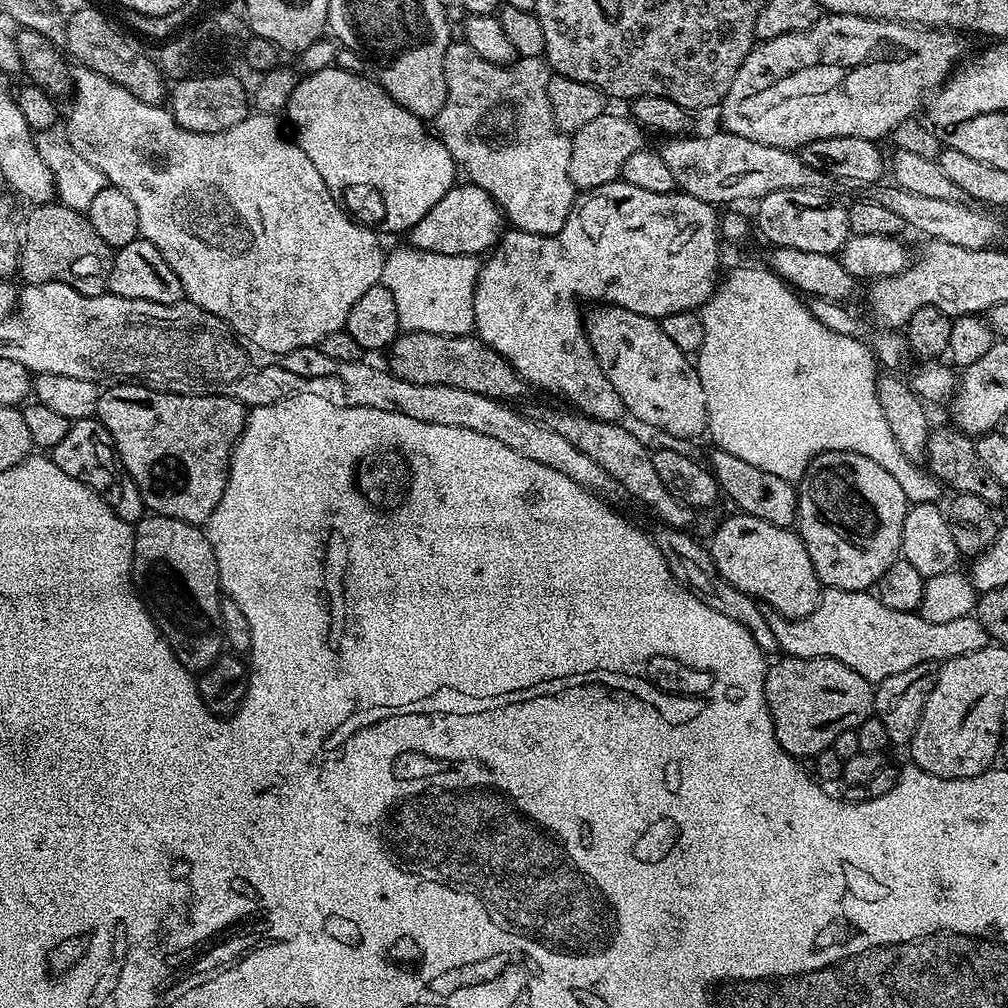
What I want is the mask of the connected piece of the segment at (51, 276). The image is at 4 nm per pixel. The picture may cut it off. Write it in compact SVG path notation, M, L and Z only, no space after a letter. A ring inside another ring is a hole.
M59 202L37 204L31 211L24 220L24 228L22 224L22 239L18 244L19 275L24 275L29 284L62 282L84 296L105 295L114 252L98 238L87 215Z

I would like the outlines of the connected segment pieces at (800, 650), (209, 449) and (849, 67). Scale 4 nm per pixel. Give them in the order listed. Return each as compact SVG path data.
M829 588L823 593L820 604L805 620L786 620L775 614L768 616L770 630L780 643L780 652L788 656L797 656L813 660L814 658L828 658L837 660L850 666L862 678L879 682L890 678L890 674L902 674L902 670L910 670L910 666L918 666L922 662L936 664L946 660L953 660L962 654L974 654L974 650L989 647L988 632L978 622L975 615L957 618L954 622L940 622L934 624L926 622L916 612L899 612L890 610L890 606L882 606L882 602L871 591L843 592L837 588Z
M116 382L101 391L100 401L96 407L96 416L106 426L106 430L116 447L116 452L120 455L120 460L124 463L124 468L130 474L130 478L134 478L134 482L144 499L145 509L149 513L178 518L182 522L190 522L197 526L207 525L210 514L214 514L214 506L218 506L218 502L222 502L222 494L226 490L226 482L228 481L228 463L234 458L236 441L244 432L246 406L242 402L225 396L183 396L173 392L160 392L157 388L147 388L144 384L135 382Z
M837 12L821 15L820 20L814 22L814 26L810 26L805 32L782 34L782 38L761 40L752 47L750 54L742 62L742 66L738 66L738 74L734 74L734 82L730 82L730 90L719 105L718 113L720 112L721 118L724 119L723 131L733 132L742 138L750 138L750 142L762 142L766 146L789 150L799 150L818 138L853 136L877 142L883 141L883 136L884 139L891 137L892 131L902 122L911 120L917 115L916 107L919 106L920 99L924 95L927 97L947 80L949 72L956 67L962 56L959 39L961 40L961 37L955 31L946 28L925 28L914 24L901 24L899 20L875 20L865 16L851 16Z

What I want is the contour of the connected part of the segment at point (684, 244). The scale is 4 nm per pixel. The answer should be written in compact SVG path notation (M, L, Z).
M619 179L610 182L606 186L589 188L581 191L572 203L570 214L566 218L566 226L558 230L558 234L553 236L539 236L519 230L508 230L501 235L498 243L487 253L486 259L480 265L480 273L476 279L476 289L474 290L474 329L475 335L480 337L486 346L498 350L510 366L518 373L527 385L534 384L546 392L554 392L558 396L565 396L575 408L577 413L591 416L594 420L606 420L616 422L625 415L622 398L618 398L618 390L610 386L610 378L593 374L588 376L588 364L590 368L590 349L588 347L588 335L584 333L584 316L582 308L576 305L576 300L592 300L588 302L599 302L601 304L617 304L626 310L634 310L634 314L642 314L659 318L669 316L675 312L695 312L703 309L704 304L715 293L718 281L721 279L720 273L720 244L722 245L722 233L719 227L712 224L713 205L702 204L698 198L687 196L685 192L674 191L666 194L654 194L650 190L641 190L639 186L630 186L625 180Z

